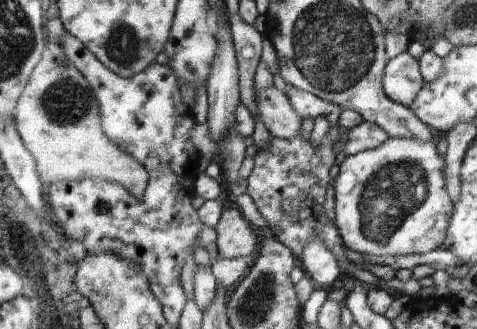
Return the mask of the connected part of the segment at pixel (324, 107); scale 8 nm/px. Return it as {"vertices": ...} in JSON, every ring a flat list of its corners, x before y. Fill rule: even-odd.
{"vertices":[[286,85,284,94,287,96,287,99,290,99,291,107,299,115,301,123,307,120,307,117,316,119,318,116,323,116,329,121,331,126,339,124,341,108,337,107,335,103,329,103,327,100,297,89,293,85]]}

